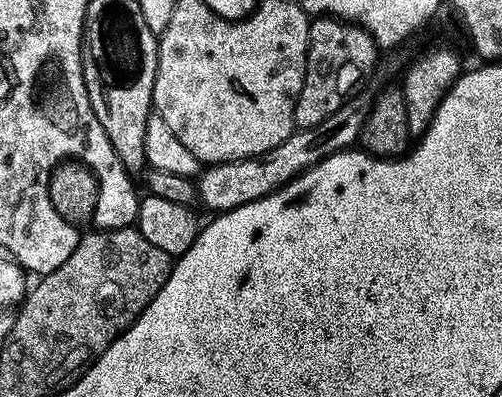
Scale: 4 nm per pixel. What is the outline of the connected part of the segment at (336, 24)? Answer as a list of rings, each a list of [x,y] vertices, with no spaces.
[[[318,16],[310,23],[306,71],[300,96],[294,99],[294,125],[310,130],[332,116],[351,97],[350,89],[366,78],[378,62],[380,47],[364,27],[333,16]]]

